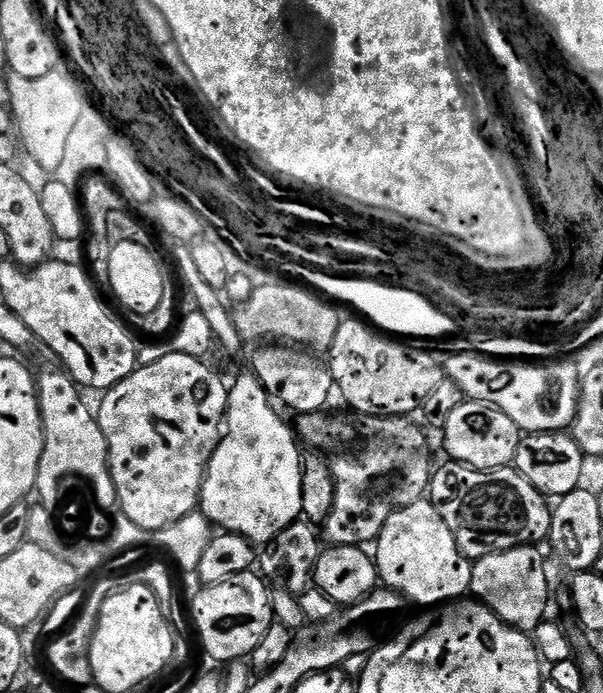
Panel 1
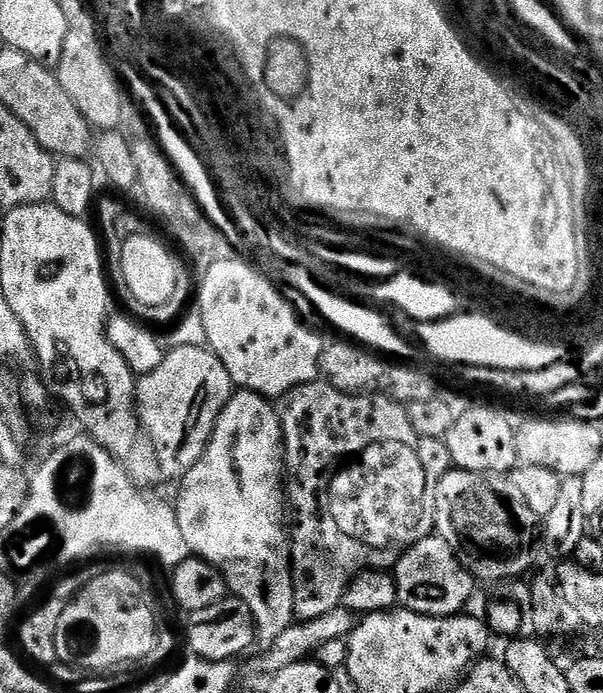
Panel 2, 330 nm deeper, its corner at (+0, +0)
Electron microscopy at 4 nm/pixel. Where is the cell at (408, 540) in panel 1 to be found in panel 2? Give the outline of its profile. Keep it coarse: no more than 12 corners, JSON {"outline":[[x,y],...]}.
{"outline":[[439,534],[394,566],[399,607],[465,611],[474,577]]}

